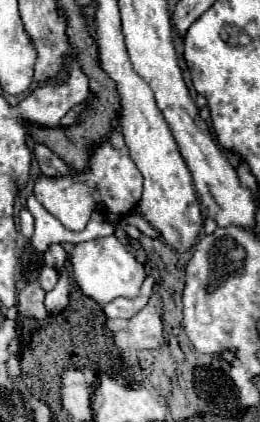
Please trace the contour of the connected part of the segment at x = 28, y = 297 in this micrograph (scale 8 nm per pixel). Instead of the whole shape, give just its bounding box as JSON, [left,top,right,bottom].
[17,283,47,319]

